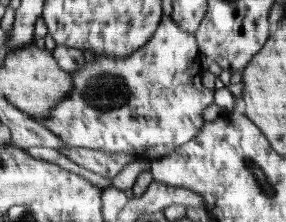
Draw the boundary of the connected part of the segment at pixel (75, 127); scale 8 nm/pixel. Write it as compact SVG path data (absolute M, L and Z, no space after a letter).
M164 16L164 22L160 21L160 30L156 30L156 38L130 56L116 58L115 55L94 53L94 61L86 62L82 70L72 72L75 89L70 96L56 104L46 118L32 116L32 119L56 133L70 148L90 148L99 153L124 152L150 161L167 157L199 136L200 130L204 128L200 112L214 100L214 92L203 84L196 39L190 36L190 32L178 28L175 19Z

